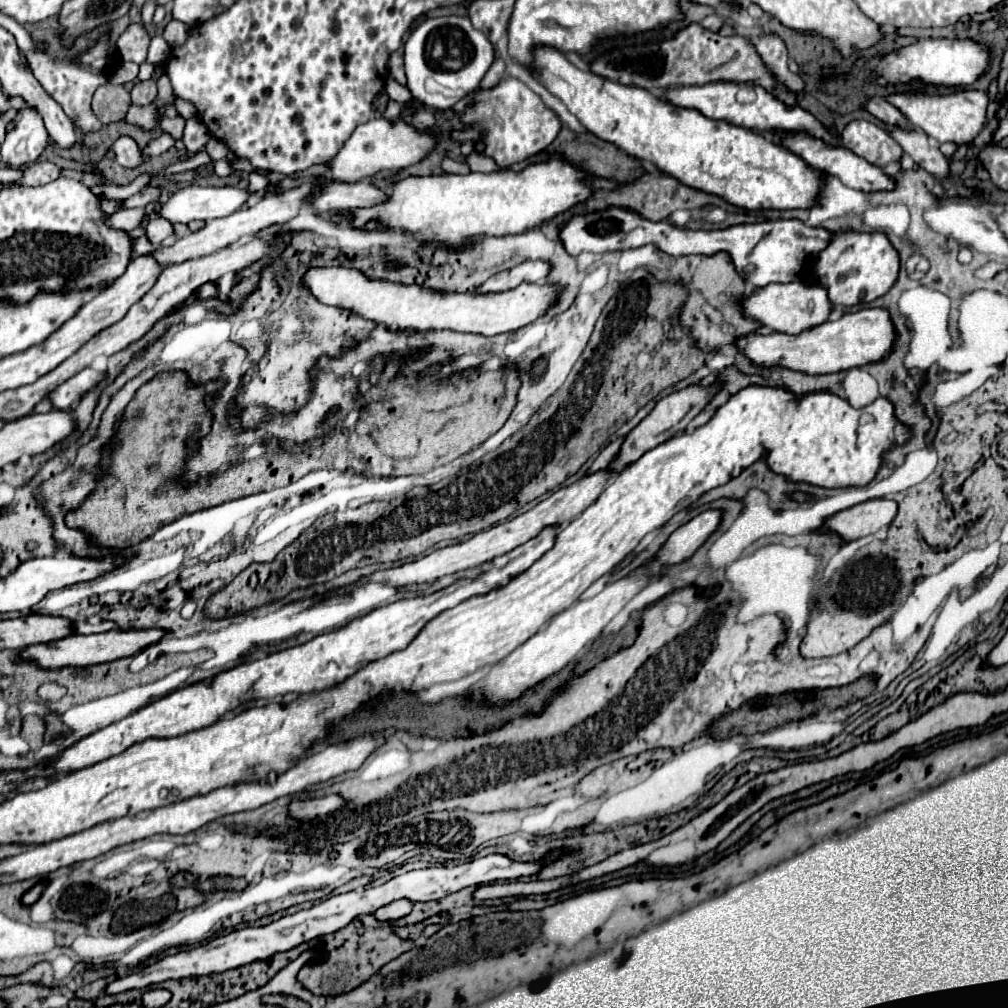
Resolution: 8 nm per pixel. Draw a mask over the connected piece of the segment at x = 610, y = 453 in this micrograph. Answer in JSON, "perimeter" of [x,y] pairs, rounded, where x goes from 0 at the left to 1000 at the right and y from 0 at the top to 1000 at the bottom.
{"perimeter":[[[615,434],[608,438],[606,438],[603,442],[601,442],[588,458],[586,463],[581,468],[581,471],[592,468],[596,465],[599,465],[603,462],[603,460],[609,455],[609,453],[613,450],[616,441],[619,438],[619,434]]]}

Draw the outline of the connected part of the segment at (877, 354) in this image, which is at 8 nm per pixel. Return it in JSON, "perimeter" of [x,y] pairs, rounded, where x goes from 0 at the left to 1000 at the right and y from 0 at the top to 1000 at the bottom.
{"perimeter":[[[852,307],[840,311],[830,318],[820,318],[814,324],[803,328],[781,332],[781,330],[747,330],[743,334],[731,336],[733,346],[753,362],[775,362],[789,368],[799,368],[803,372],[842,368],[846,364],[876,358],[886,350],[886,340],[890,336],[888,322],[880,307]]]}

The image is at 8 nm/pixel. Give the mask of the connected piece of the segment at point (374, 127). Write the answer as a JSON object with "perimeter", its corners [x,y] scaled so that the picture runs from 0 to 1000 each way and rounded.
{"perimeter":[[[372,116],[350,130],[342,146],[338,146],[338,150],[330,156],[330,160],[326,160],[328,170],[322,174],[326,174],[328,178],[352,182],[380,168],[400,168],[412,164],[430,148],[430,144],[432,144],[432,136],[428,132],[416,132],[410,128],[408,122],[400,118],[386,120],[382,116]]]}

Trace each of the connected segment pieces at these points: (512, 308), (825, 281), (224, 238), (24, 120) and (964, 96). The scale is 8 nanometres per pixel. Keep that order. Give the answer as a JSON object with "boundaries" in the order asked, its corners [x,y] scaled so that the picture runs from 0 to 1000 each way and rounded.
{"boundaries":[[[[307,265],[299,275],[299,281],[320,303],[344,307],[364,318],[384,322],[386,326],[449,326],[477,332],[511,328],[531,318],[541,311],[557,287],[547,281],[519,281],[497,291],[453,291],[428,287],[416,281],[402,283],[384,277],[368,277],[356,267],[344,265]]],[[[834,229],[826,233],[826,241],[811,255],[807,263],[809,277],[822,287],[826,303],[852,303],[864,301],[878,293],[892,275],[892,253],[874,231],[848,231]]],[[[301,182],[299,186],[295,186],[295,189],[285,189],[283,193],[267,193],[267,195],[259,197],[257,201],[253,201],[247,207],[239,207],[239,209],[233,209],[231,213],[207,219],[201,227],[197,227],[193,231],[188,231],[186,235],[172,237],[172,239],[156,243],[150,249],[150,253],[154,255],[154,259],[158,263],[172,263],[172,261],[182,261],[186,257],[195,257],[195,255],[201,255],[201,253],[209,253],[209,251],[233,241],[233,239],[237,239],[243,233],[249,235],[249,233],[253,233],[255,229],[259,229],[259,227],[263,227],[267,223],[285,221],[287,217],[291,217],[295,213],[297,205],[303,201],[303,193],[307,193],[307,189],[311,189],[311,182]]],[[[23,108],[17,116],[15,128],[5,136],[1,154],[9,166],[19,168],[27,162],[35,162],[47,142],[49,134],[41,122],[41,114],[35,108]]],[[[951,90],[947,94],[936,94],[936,96],[902,92],[902,94],[884,94],[880,96],[880,100],[886,102],[904,120],[908,128],[916,128],[920,134],[928,136],[932,142],[943,140],[947,144],[963,146],[979,122],[981,98],[977,96],[975,90]]]]}

